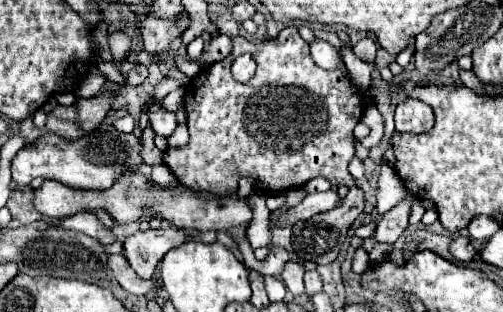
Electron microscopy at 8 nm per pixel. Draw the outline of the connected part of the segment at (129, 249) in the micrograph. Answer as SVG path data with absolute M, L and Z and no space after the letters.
M157 228L157 230L147 230L147 232L137 232L133 236L127 236L125 242L123 242L123 256L127 258L129 266L135 270L135 274L139 274L139 278L153 278L155 274L155 268L159 264L159 260L171 250L171 248L177 248L185 242L187 234L181 230L181 228Z

